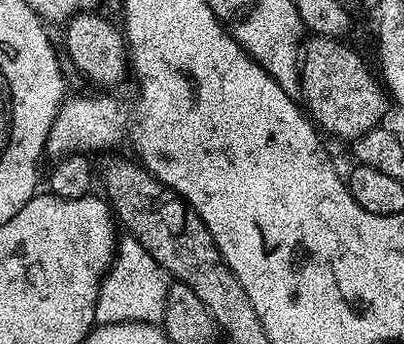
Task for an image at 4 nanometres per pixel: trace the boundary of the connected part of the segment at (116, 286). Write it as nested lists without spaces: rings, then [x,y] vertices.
[[[123,235],[118,241],[110,269],[102,278],[94,319],[98,324],[158,324],[164,314],[164,302],[168,298],[171,283],[171,277],[156,262],[156,258],[148,254],[148,250],[144,250],[134,236]]]

